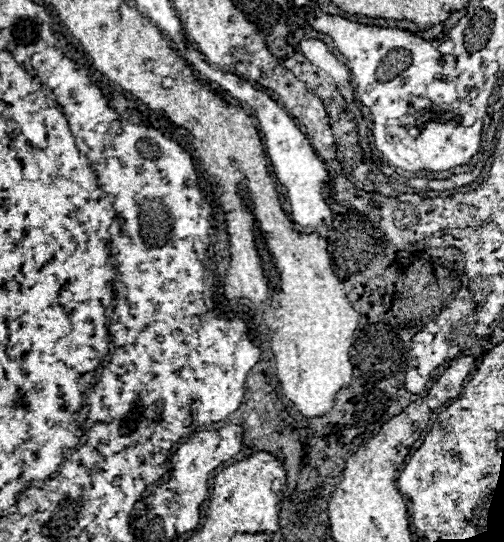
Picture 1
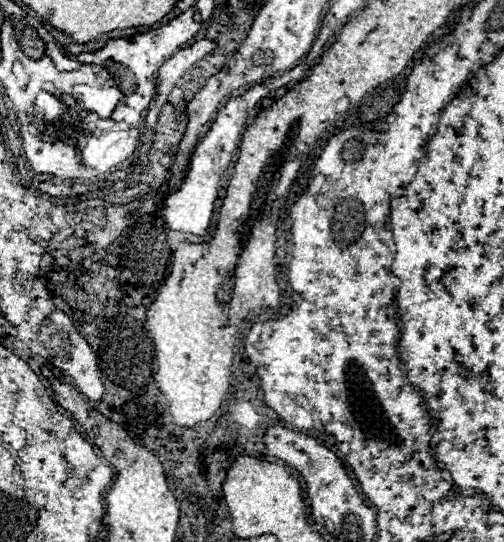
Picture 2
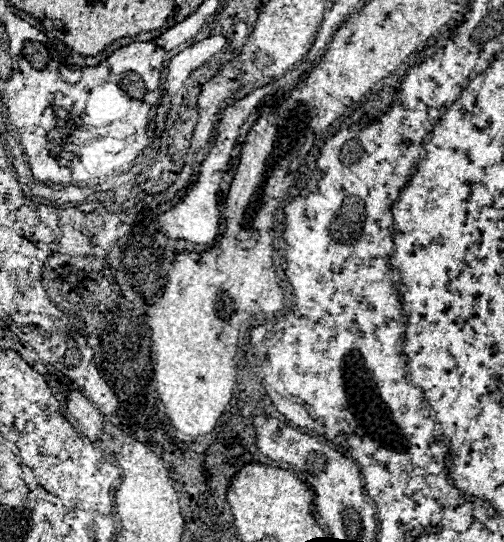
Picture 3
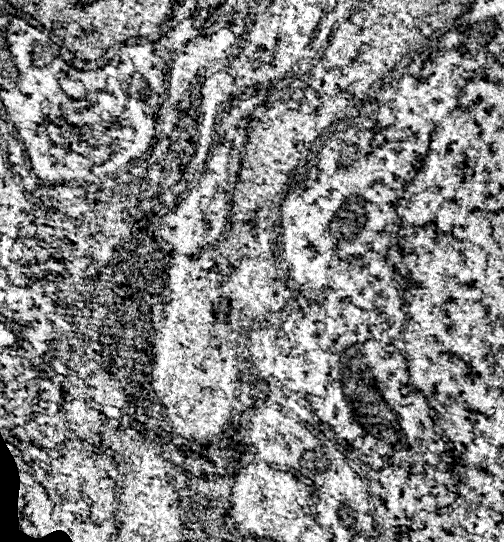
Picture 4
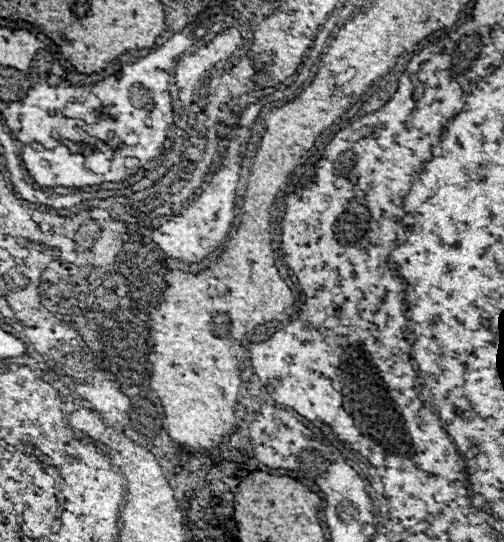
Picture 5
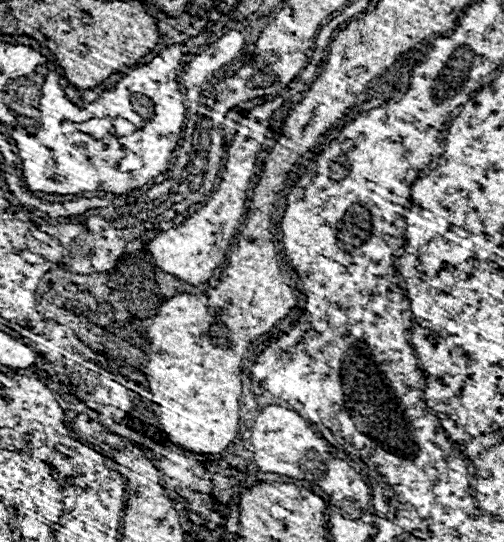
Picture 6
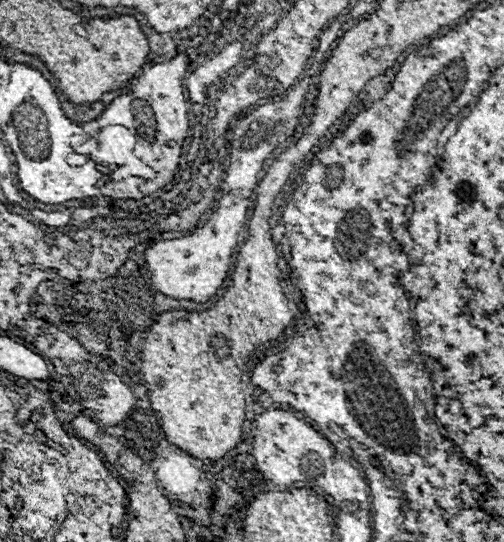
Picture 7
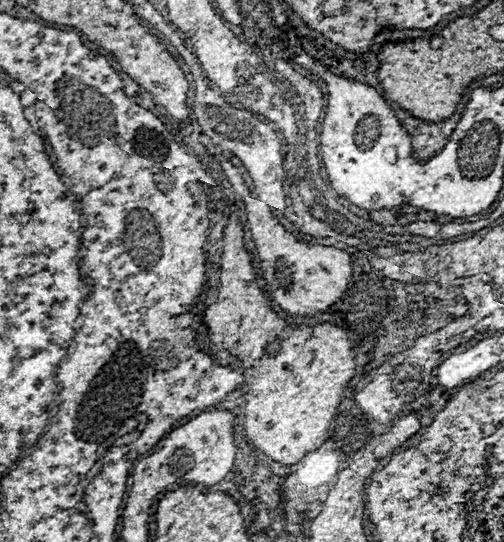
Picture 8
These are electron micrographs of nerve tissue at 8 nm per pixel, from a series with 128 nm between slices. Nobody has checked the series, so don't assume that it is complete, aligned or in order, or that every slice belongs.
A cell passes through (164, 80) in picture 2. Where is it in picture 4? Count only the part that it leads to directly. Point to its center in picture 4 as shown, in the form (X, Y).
(186, 64)

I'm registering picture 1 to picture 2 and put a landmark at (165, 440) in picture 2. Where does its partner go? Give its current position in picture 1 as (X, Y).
(338, 440)

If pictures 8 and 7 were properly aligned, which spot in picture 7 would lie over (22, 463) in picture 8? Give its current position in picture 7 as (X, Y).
(471, 468)

